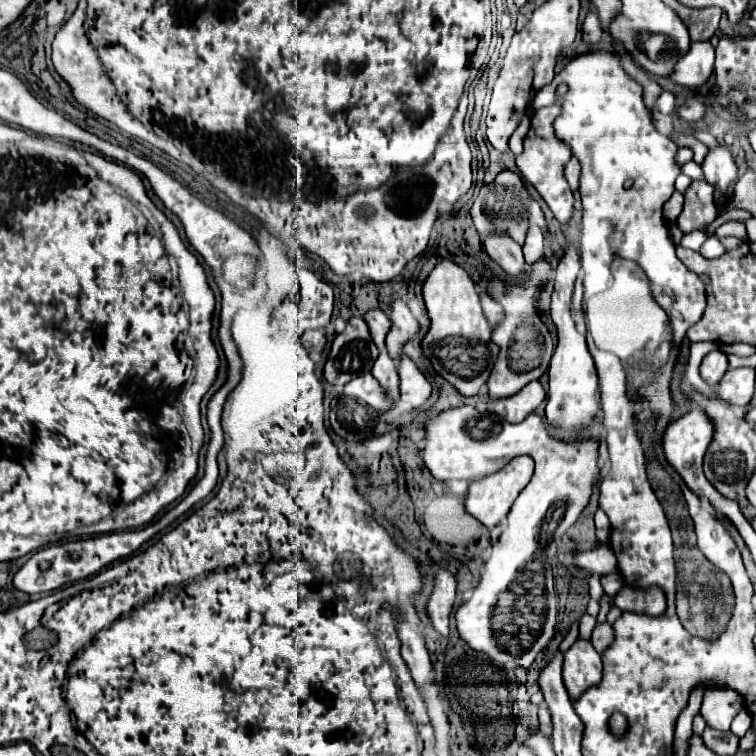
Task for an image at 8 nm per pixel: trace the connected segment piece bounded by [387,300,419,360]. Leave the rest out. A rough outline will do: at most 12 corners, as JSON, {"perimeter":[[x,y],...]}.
{"perimeter":[[403,300],[391,304],[393,328],[387,346],[399,360],[403,346],[419,332],[419,322]]}

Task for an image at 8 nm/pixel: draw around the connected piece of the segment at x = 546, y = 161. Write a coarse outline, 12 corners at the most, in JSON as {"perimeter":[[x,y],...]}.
{"perimeter":[[557,103],[533,113],[525,150],[515,158],[521,176],[537,188],[565,226],[573,194],[565,180],[569,146],[555,138]]}

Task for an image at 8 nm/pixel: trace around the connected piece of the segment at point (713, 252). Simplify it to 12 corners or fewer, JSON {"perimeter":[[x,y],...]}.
{"perimeter":[[707,238],[699,254],[709,260],[719,258],[725,248],[717,238]]}

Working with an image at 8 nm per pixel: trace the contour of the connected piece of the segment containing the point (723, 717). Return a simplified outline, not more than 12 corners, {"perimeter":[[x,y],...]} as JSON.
{"perimeter":[[709,688],[701,714],[705,722],[727,732],[745,706],[735,690]]}

